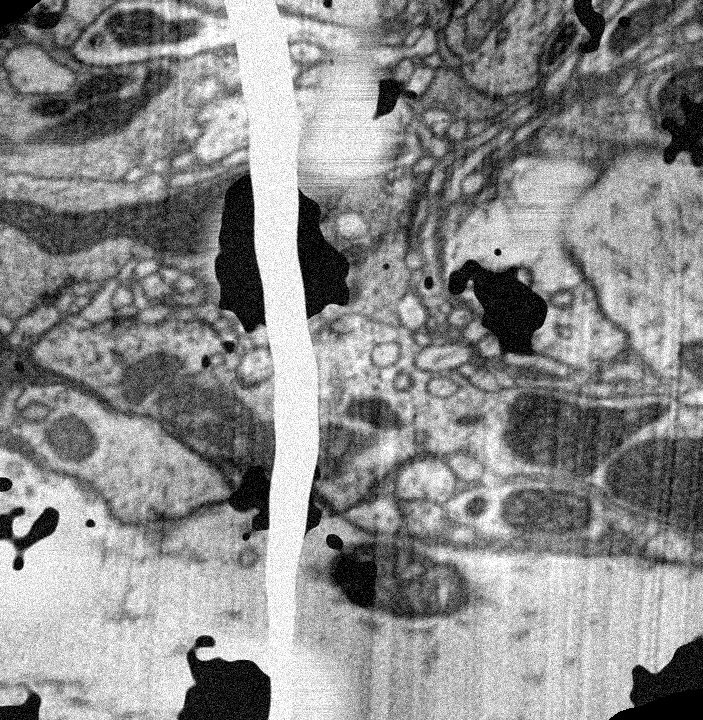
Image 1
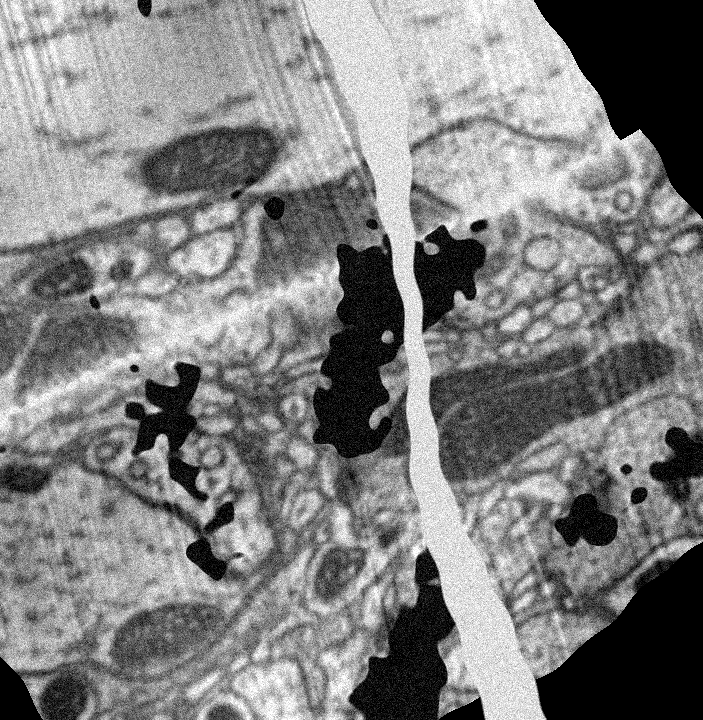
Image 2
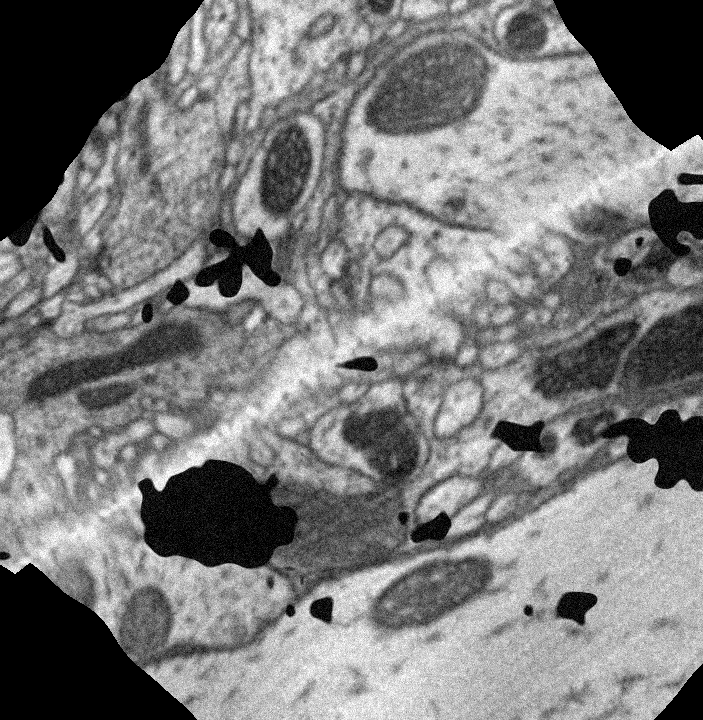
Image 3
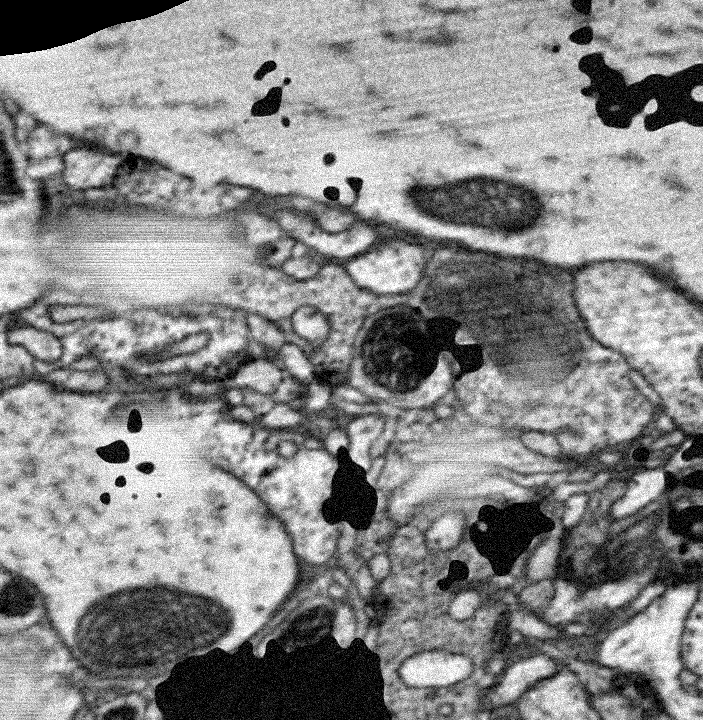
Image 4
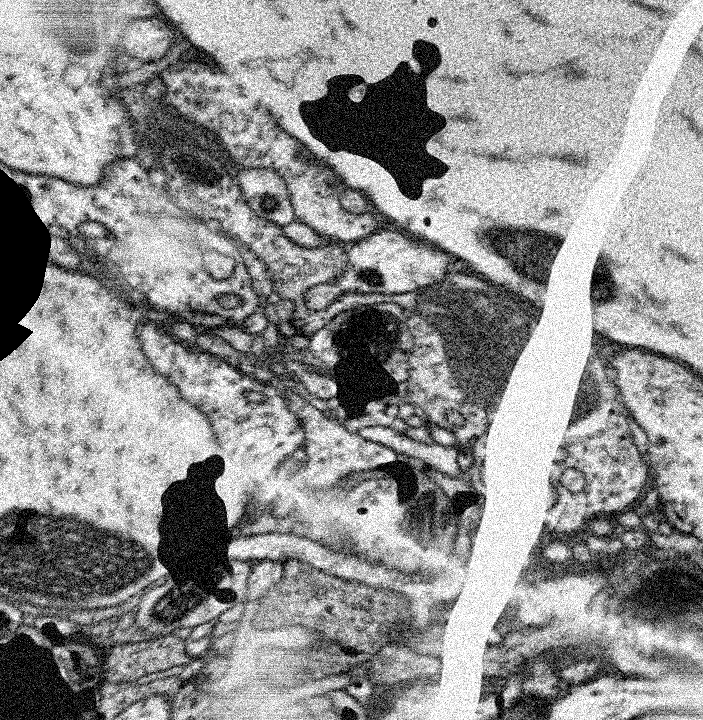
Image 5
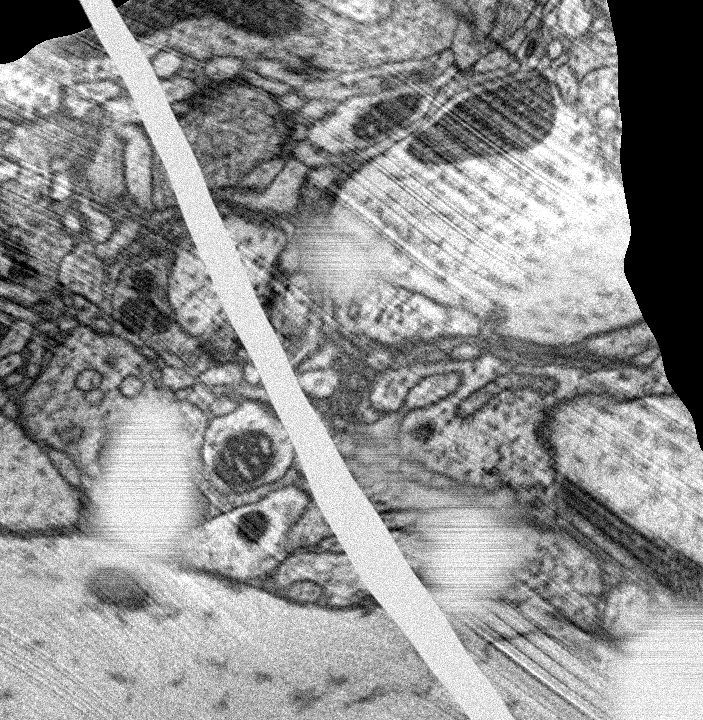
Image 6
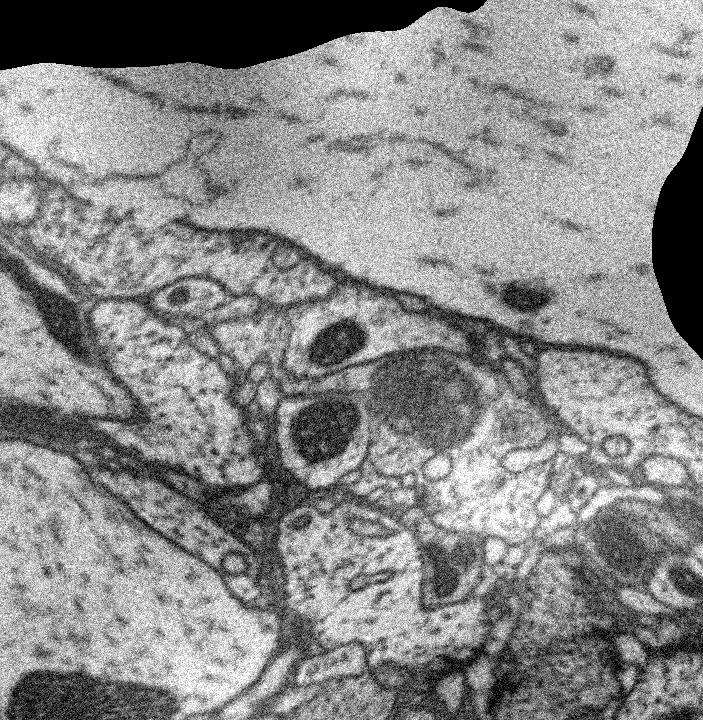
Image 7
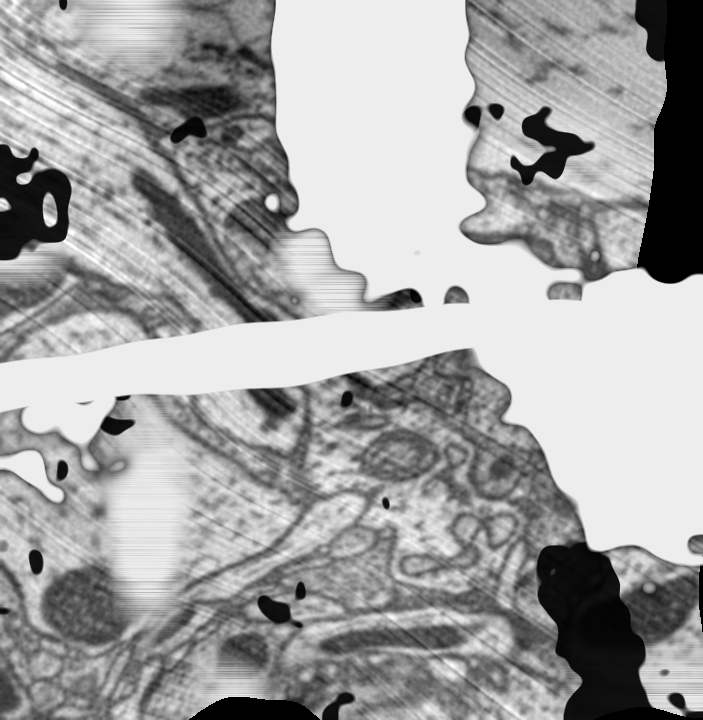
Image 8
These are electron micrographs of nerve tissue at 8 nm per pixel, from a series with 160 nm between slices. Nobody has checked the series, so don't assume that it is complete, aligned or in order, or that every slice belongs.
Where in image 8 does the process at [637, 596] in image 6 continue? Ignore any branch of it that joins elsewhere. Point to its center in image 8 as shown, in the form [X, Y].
[60, 23]

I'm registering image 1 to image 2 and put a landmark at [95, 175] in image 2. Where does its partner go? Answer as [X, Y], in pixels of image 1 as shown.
[475, 605]

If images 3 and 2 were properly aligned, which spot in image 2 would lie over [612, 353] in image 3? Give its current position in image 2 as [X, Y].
[53, 346]

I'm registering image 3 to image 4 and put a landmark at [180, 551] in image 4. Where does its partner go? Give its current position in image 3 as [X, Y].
[437, 149]

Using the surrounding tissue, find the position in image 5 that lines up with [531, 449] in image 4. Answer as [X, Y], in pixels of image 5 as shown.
[464, 462]

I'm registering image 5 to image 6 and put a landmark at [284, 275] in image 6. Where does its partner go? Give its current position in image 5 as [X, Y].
[331, 476]

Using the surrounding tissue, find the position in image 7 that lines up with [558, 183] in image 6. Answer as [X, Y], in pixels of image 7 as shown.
[0, 609]

